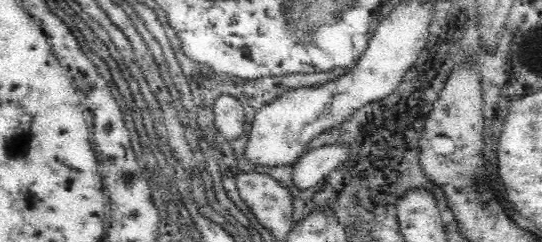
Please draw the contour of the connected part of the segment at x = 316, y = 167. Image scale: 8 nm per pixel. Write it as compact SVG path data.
M321 147L305 152L294 162L293 184L299 190L307 190L321 183L337 164L345 160L345 148Z

